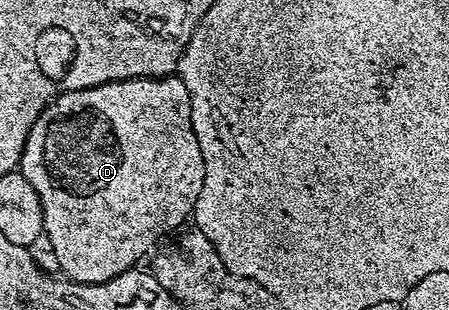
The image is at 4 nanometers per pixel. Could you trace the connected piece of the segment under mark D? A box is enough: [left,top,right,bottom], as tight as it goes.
[18,74,203,284]

